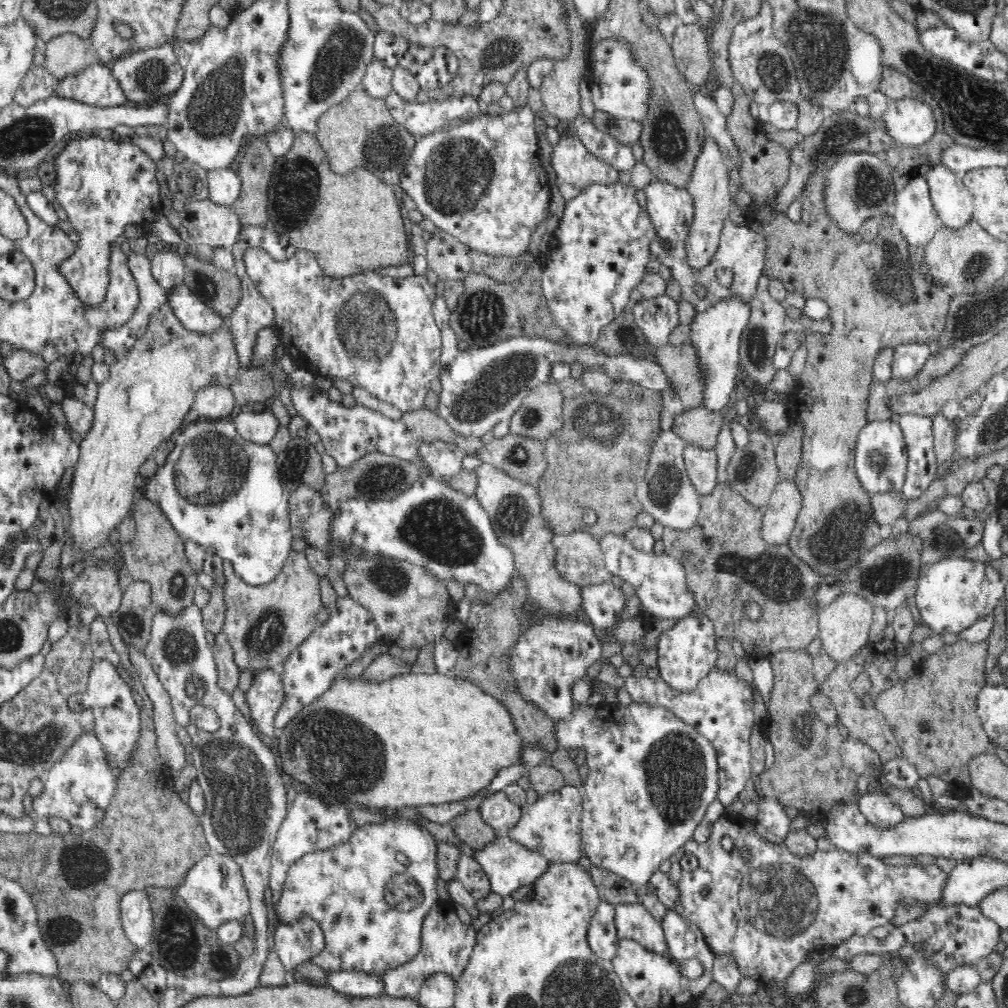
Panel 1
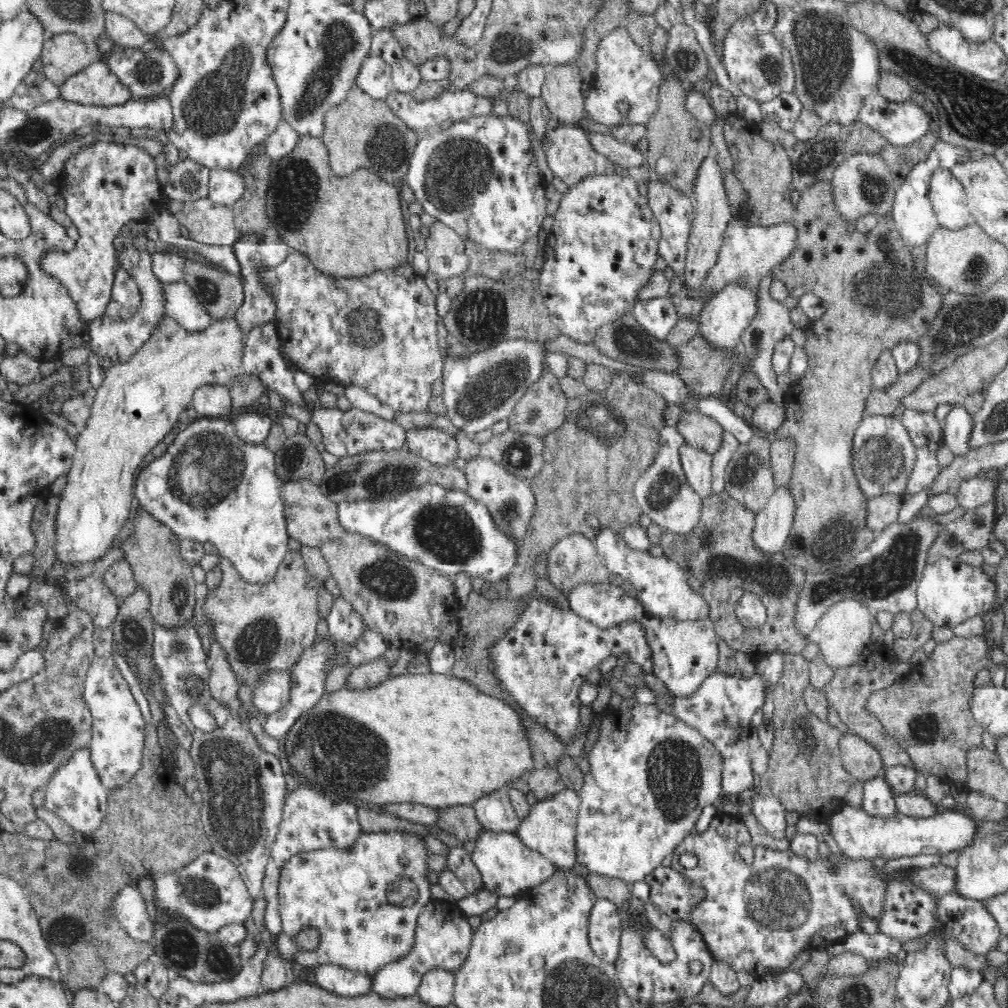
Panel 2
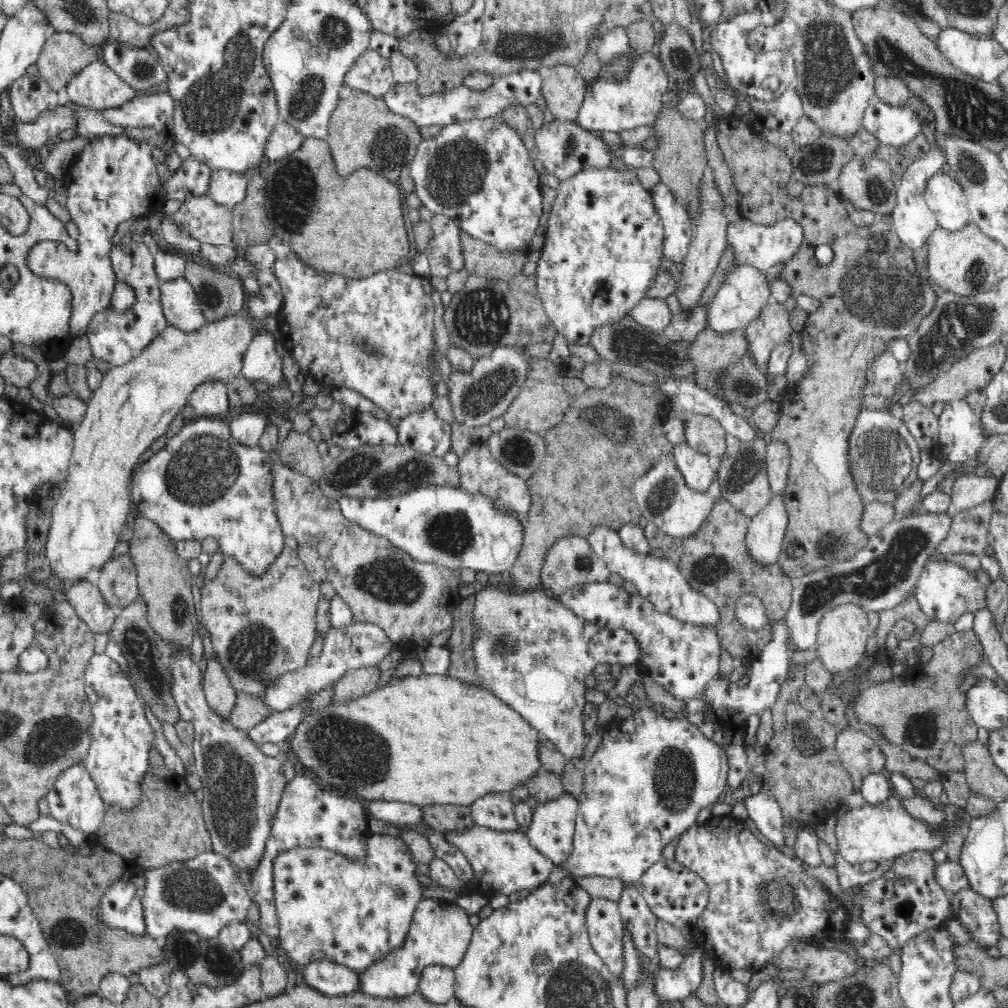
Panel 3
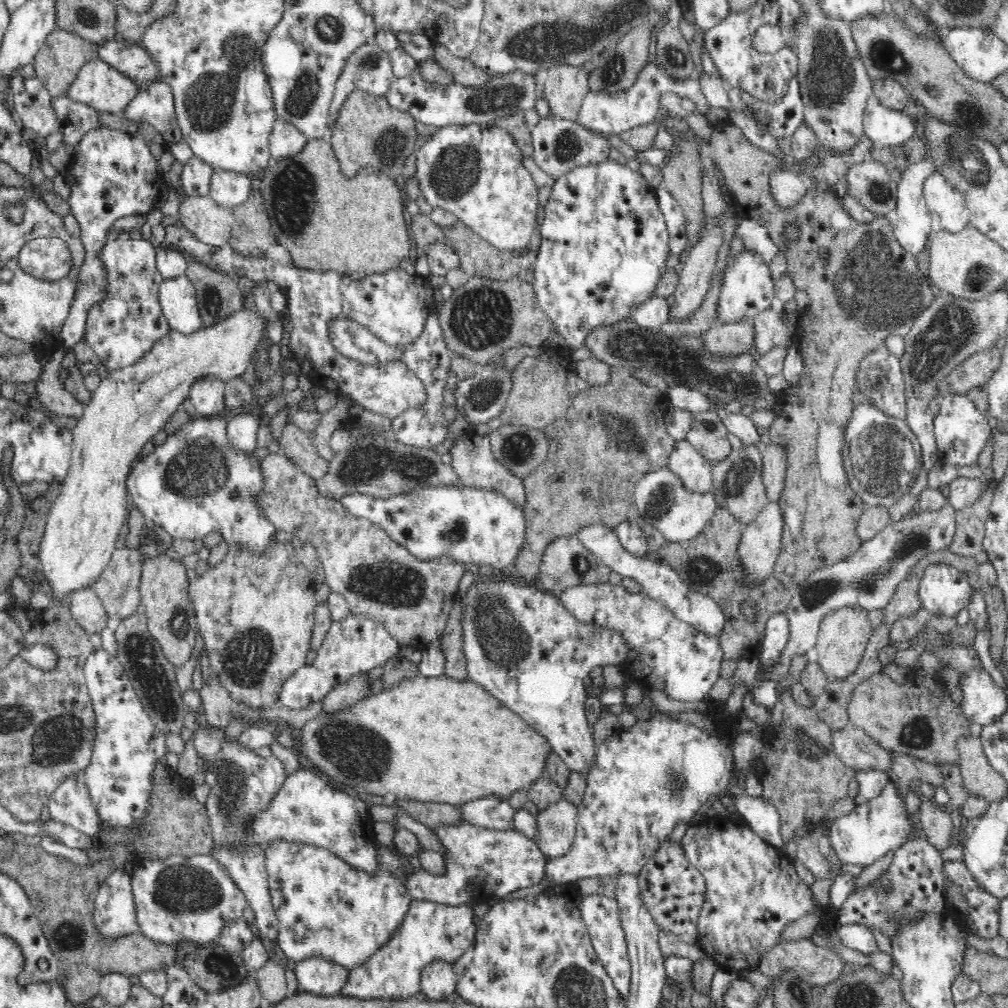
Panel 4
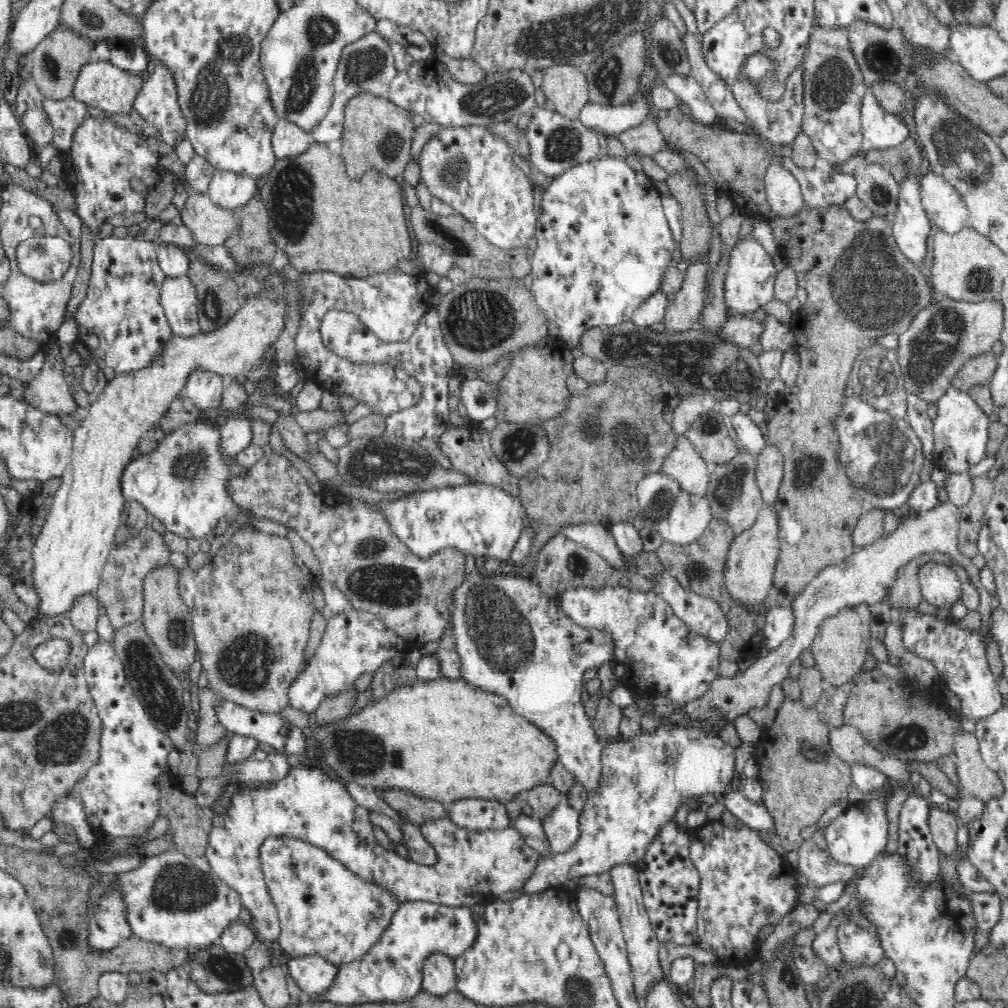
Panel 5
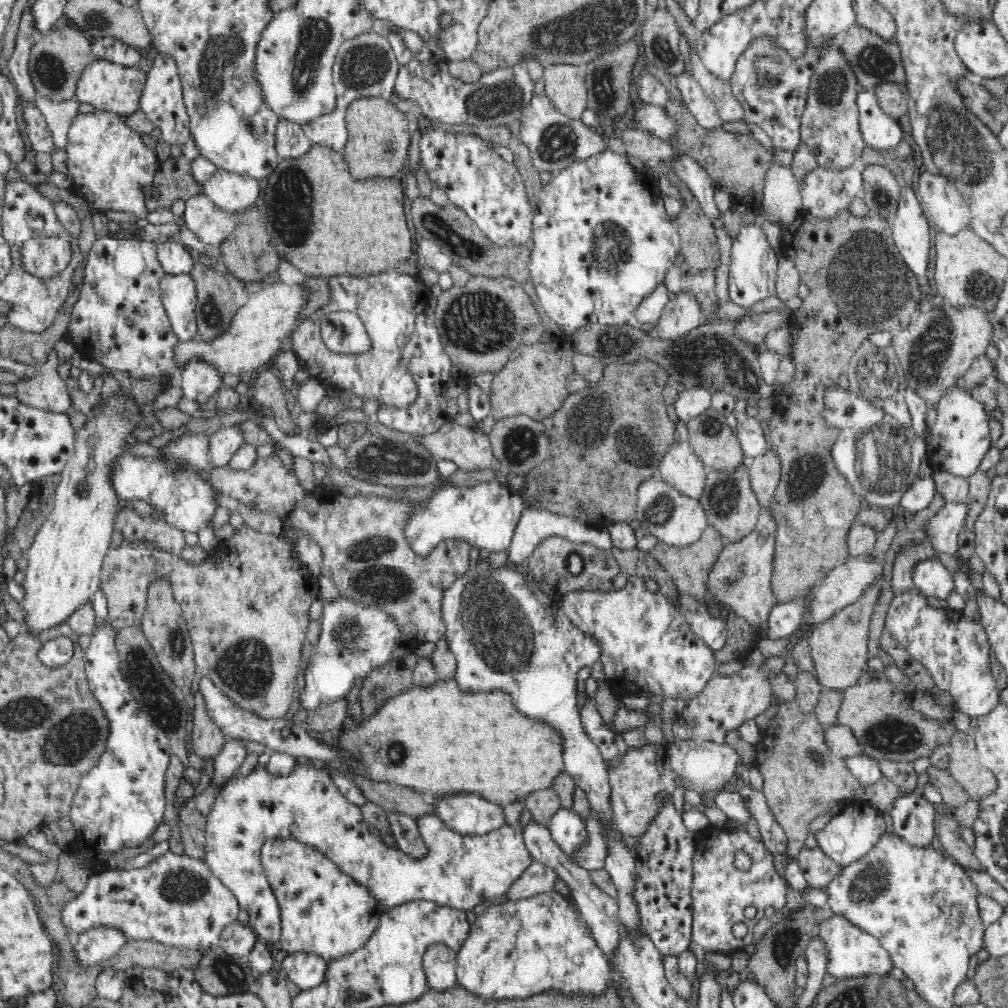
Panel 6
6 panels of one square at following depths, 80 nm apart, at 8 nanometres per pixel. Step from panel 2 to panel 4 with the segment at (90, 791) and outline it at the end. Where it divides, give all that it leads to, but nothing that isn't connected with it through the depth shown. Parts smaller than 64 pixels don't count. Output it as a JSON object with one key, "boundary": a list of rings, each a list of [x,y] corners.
{"boundary":[[[81,775],[64,780],[50,796],[48,808],[52,820],[72,826],[86,836],[97,837],[102,829]]]}

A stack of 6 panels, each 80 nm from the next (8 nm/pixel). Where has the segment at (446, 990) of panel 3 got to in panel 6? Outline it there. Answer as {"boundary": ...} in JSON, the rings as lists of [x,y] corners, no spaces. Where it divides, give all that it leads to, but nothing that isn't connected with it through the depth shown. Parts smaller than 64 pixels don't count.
{"boundary":[[[430,945],[423,954],[423,970],[430,990],[443,991],[457,984],[457,952],[444,945]]]}

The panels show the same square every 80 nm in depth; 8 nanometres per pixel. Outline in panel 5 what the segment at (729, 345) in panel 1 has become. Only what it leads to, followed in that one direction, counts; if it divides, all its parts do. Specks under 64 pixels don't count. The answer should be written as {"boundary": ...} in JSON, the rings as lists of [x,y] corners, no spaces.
{"boundary":[[[750,234],[744,236],[732,246],[728,270],[724,283],[724,302],[729,308],[729,314],[734,316],[749,316],[762,308],[775,296],[775,278],[777,269],[772,254],[768,253],[760,241]]]}

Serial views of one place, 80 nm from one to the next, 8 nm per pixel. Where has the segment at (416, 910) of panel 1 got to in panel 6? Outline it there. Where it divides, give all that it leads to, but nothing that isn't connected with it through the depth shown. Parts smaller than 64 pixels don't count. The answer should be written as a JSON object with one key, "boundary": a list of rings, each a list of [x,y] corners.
{"boundary":[[[292,839],[272,840],[265,843],[261,860],[281,907],[281,938],[277,946],[282,952],[312,953],[326,962],[350,954],[366,942],[377,925],[378,914],[386,910],[312,846]]]}

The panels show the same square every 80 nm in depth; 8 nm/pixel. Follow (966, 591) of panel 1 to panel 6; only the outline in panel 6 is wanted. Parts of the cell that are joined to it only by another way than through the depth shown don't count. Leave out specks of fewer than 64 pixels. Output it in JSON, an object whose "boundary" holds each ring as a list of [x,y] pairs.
{"boundary":[[[935,557],[916,561],[911,566],[911,580],[924,595],[941,601],[954,590],[950,570]]]}

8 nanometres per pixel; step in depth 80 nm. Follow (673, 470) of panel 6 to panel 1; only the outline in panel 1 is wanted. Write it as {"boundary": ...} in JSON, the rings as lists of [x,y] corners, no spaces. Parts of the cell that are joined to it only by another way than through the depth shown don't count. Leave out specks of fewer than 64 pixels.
{"boundary":[[[686,444],[683,450],[683,463],[698,495],[706,497],[718,486],[718,460],[714,450],[704,450],[696,445]]]}

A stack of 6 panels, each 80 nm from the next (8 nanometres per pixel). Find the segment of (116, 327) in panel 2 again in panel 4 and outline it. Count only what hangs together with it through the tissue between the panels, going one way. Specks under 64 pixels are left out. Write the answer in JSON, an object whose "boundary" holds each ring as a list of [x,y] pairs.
{"boundary":[[[106,239],[99,250],[103,297],[86,309],[83,339],[108,371],[140,363],[158,340],[170,333],[159,300],[159,289],[165,278],[156,264],[156,250],[154,244],[145,239]]]}

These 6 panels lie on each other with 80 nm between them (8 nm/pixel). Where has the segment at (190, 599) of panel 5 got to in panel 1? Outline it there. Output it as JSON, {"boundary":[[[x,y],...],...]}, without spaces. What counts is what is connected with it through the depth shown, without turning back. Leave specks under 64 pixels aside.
{"boundary":[[[292,548],[289,558],[285,560],[284,566],[278,576],[268,584],[254,586],[244,582],[235,573],[233,564],[226,559],[222,561],[223,566],[223,595],[224,600],[224,624],[221,634],[228,641],[232,649],[234,664],[239,671],[249,672],[254,679],[260,670],[284,667],[286,662],[296,653],[298,646],[308,639],[317,630],[318,613],[322,609],[320,599],[319,578],[314,574],[306,562],[303,551]]]}

